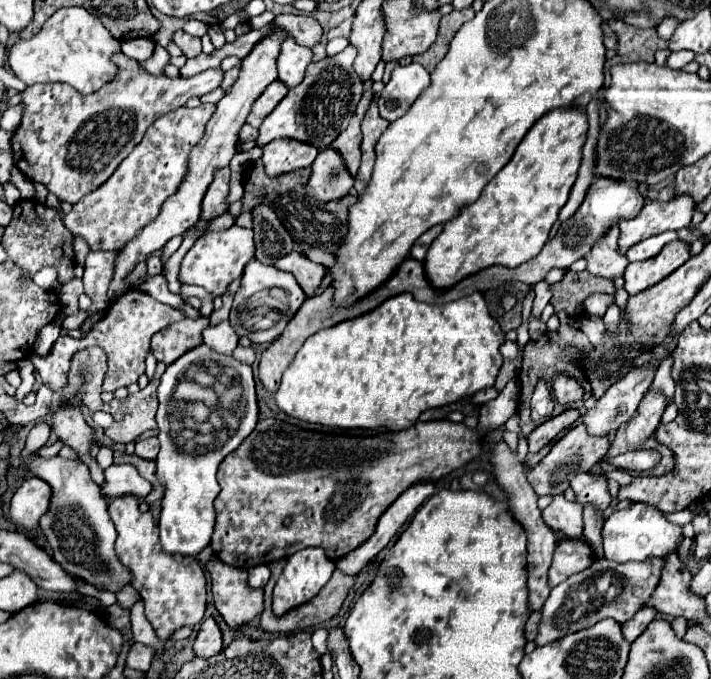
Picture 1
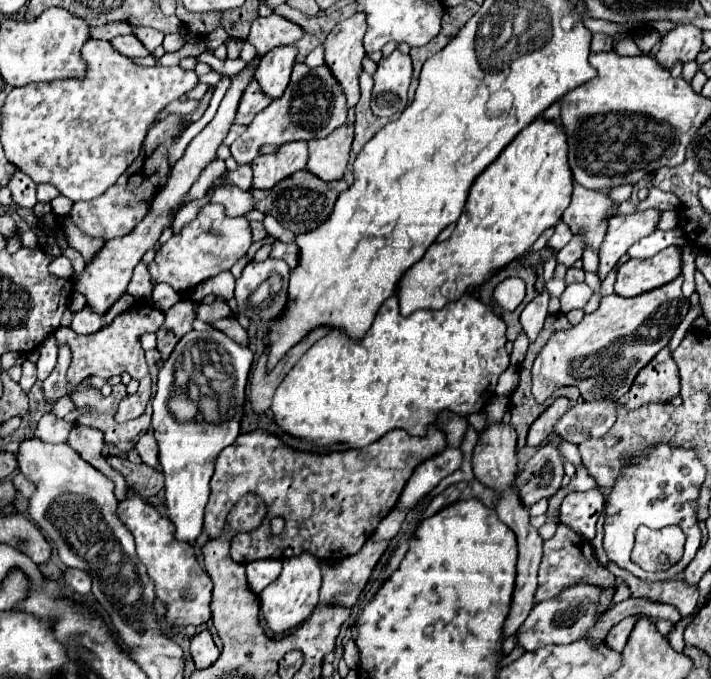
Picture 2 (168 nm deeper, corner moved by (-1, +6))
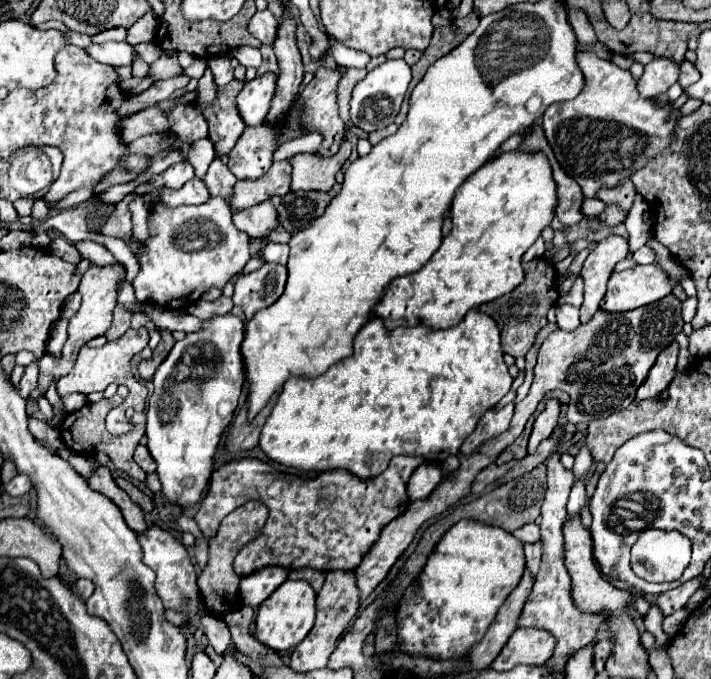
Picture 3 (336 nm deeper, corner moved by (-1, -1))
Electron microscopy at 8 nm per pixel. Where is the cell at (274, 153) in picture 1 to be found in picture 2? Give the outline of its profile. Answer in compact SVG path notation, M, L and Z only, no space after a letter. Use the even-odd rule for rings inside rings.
M304 141L284 143L278 147L276 153L258 155L252 161L254 169L252 187L272 189L280 179L290 177L292 173L304 169L306 161L308 161L308 143Z

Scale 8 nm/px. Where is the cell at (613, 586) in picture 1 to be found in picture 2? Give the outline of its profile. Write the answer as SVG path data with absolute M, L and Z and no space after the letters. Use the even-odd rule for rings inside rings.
M568 587L568 591L560 593L556 599L546 599L544 603L536 603L530 611L524 627L518 629L518 645L526 651L536 651L548 643L572 643L588 631L588 627L596 625L596 599L600 599L600 591L596 587Z

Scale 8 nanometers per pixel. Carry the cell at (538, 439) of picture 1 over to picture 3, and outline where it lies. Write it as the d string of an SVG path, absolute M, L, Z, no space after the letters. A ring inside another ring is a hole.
M556 398L548 400L544 412L534 422L530 442L528 442L528 452L534 452L544 438L550 438L554 434L554 428L558 426L558 414L560 414L560 402Z

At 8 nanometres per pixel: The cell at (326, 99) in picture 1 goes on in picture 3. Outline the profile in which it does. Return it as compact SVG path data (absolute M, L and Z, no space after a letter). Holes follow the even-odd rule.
M296 104L288 116L288 124L280 128L272 126L258 126L258 128L246 128L242 136L238 138L236 146L230 150L228 170L238 180L256 180L264 174L264 170L272 164L272 152L286 140L292 140L300 136L300 106Z

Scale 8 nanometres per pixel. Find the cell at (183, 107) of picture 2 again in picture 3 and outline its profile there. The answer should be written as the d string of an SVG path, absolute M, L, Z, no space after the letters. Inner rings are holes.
M156 106L140 110L140 114L130 114L128 118L124 118L124 126L120 126L120 132L124 132L124 142L128 144L140 136L154 132L168 132L168 130L170 130L168 118Z

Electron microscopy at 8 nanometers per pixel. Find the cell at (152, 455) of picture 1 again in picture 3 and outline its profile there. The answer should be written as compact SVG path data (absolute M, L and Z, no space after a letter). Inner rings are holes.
M140 444L140 446L136 448L134 460L136 460L136 464L138 464L144 472L148 472L148 474L156 470L156 462L152 460L152 456L150 456L150 452L148 452L148 448L146 448L144 444Z

